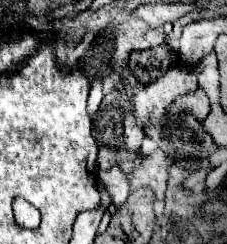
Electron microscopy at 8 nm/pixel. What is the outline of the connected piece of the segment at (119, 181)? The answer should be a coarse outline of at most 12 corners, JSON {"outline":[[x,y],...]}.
{"outline":[[119,166],[99,172],[115,206],[129,196],[131,174]]}

